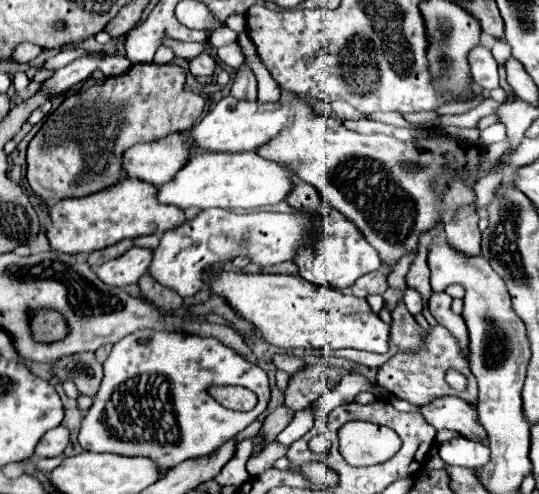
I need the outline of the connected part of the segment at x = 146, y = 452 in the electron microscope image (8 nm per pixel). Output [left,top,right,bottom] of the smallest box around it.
[78,328,270,472]

